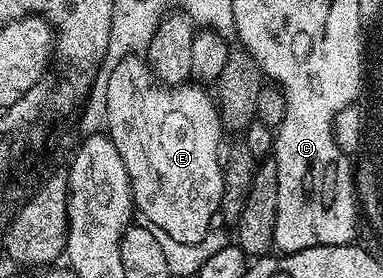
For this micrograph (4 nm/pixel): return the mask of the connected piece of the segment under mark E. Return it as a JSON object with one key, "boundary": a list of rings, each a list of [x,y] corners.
{"boundary":[[[136,54],[118,59],[103,88],[104,122],[127,171],[134,208],[146,224],[157,225],[176,241],[193,245],[214,226],[223,195],[219,154],[223,128],[216,102],[204,86],[189,81],[176,85],[158,81],[146,60]]]}

